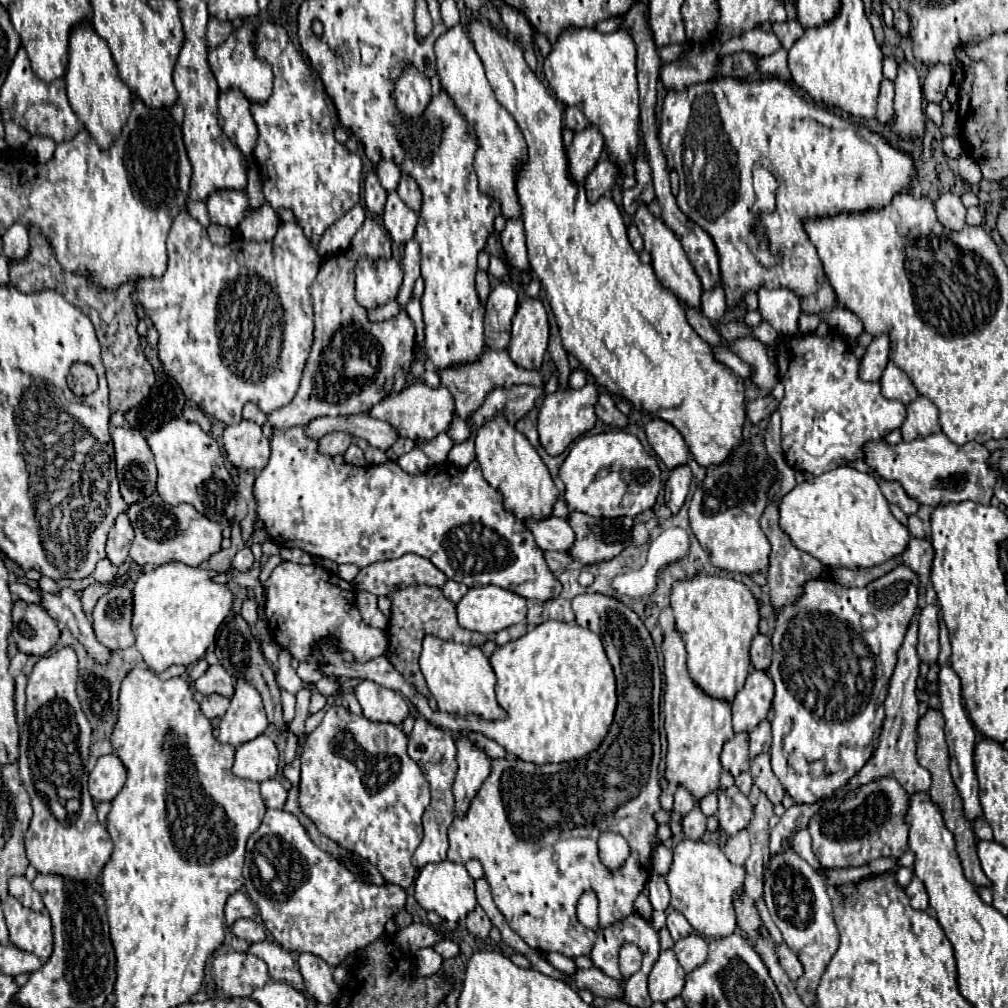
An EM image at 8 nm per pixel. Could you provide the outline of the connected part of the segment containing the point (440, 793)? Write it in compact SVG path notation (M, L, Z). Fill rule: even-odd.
M418 718L412 732L408 734L408 756L418 764L424 766L424 776L432 788L432 802L424 812L424 840L418 846L412 864L416 870L422 870L430 862L444 862L446 852L448 852L448 838L446 830L454 820L454 794L452 794L452 784L456 776L456 746L454 738L448 730L442 730L434 724L430 724L426 718Z

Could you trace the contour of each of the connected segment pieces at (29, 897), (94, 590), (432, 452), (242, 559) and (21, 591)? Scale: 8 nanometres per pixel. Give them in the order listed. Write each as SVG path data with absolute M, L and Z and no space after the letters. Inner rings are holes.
M14 876L8 880L8 892L26 908L30 910L44 910L44 904L40 900L40 894L32 888L32 884L24 876Z
M96 584L96 586L90 586L90 588L86 588L84 592L82 592L82 604L84 604L84 612L90 616L90 612L92 612L92 608L96 606L96 600L104 594L104 592L108 592L108 588L112 588L114 584Z
M440 434L440 436L436 436L434 440L420 444L420 448L424 450L424 454L426 454L434 464L442 464L442 462L446 460L448 452L452 450L452 446L454 446L454 440L452 440L448 434Z
M246 546L244 550L240 550L232 560L230 560L230 570L250 570L254 564L254 556L252 550Z
M10 584L10 590L14 594L18 594L20 600L24 600L24 602L40 602L40 596L26 584Z

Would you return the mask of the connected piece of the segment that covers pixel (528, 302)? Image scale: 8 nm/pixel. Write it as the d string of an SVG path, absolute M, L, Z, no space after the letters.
M526 298L514 318L510 330L508 354L512 362L526 370L540 370L550 338L548 314L538 298Z

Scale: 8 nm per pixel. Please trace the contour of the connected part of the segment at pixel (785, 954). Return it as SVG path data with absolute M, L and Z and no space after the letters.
M780 944L780 946L778 946L778 958L780 958L780 964L784 966L784 970L786 970L786 974L790 976L792 982L796 982L796 980L802 978L804 966L800 964L798 956L796 956L786 944Z

